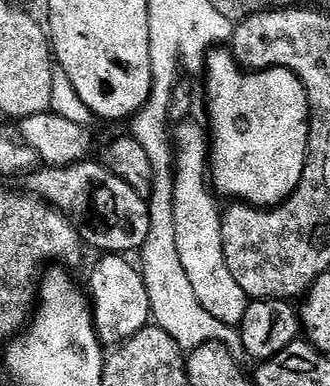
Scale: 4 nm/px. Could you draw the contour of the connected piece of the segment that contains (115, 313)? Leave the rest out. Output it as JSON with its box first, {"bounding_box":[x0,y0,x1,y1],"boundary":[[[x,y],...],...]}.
{"bounding_box":[88,254,151,348],"boundary":[[[106,254],[90,270],[88,302],[94,316],[94,330],[98,341],[106,348],[117,348],[151,321],[148,290],[142,279],[141,269],[125,257]]]}

